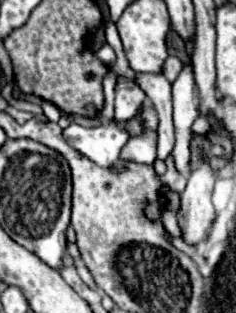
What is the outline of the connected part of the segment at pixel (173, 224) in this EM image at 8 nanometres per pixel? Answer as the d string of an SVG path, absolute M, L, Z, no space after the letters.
M164 208L161 213L161 219L164 221L164 227L166 227L166 231L168 231L172 237L182 237L182 233L180 233L180 227L178 227L176 213Z

